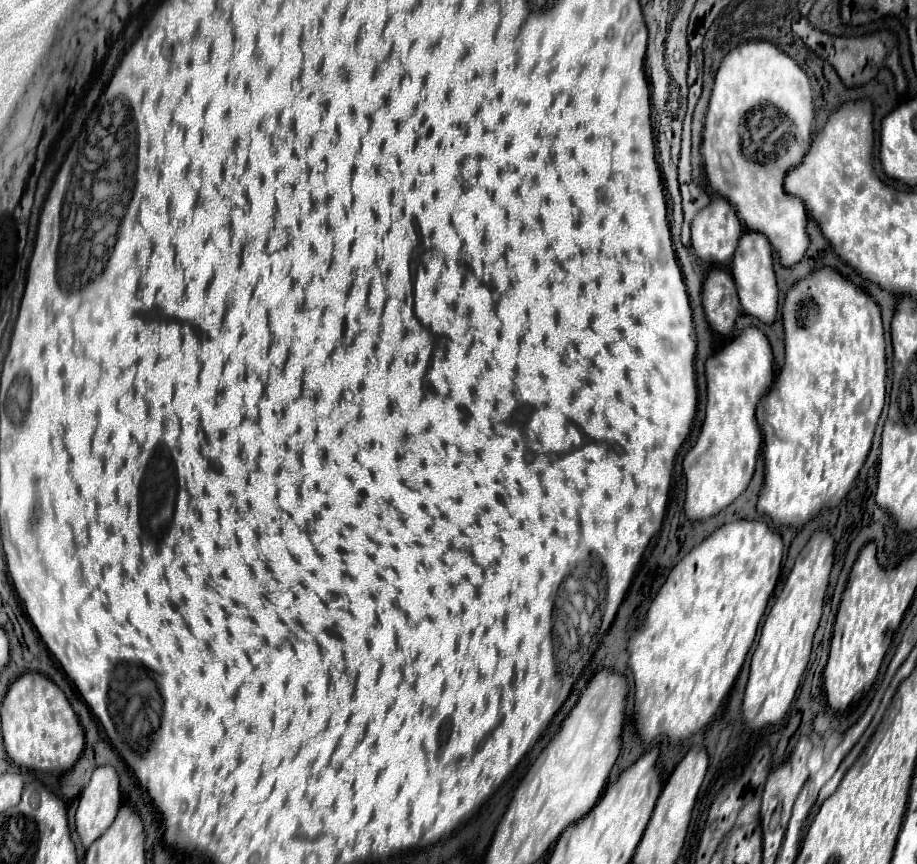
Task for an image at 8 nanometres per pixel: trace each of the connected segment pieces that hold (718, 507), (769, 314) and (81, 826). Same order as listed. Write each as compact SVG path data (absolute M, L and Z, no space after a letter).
M746 328L740 336L732 338L720 352L708 358L706 378L708 378L706 418L694 448L684 458L684 474L688 480L684 512L690 520L706 520L710 516L716 516L718 512L728 508L752 480L756 468L756 456L762 446L762 434L756 422L756 404L770 390L774 382L774 358L766 336L758 328Z
M750 230L744 232L732 260L732 276L736 280L742 310L764 324L774 324L778 314L778 286L772 270L772 246L762 234Z
M112 766L96 768L90 784L80 794L80 806L76 810L76 832L86 848L110 828L120 804L122 796L116 770Z

